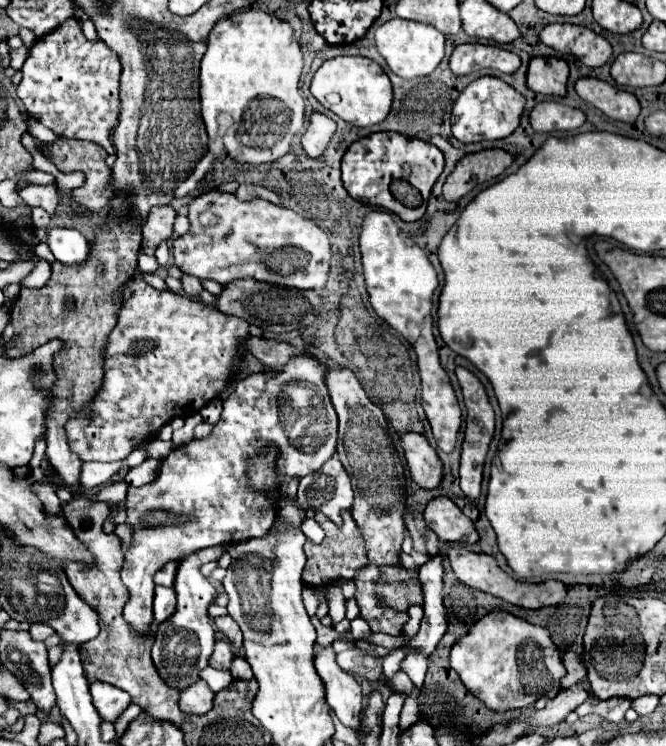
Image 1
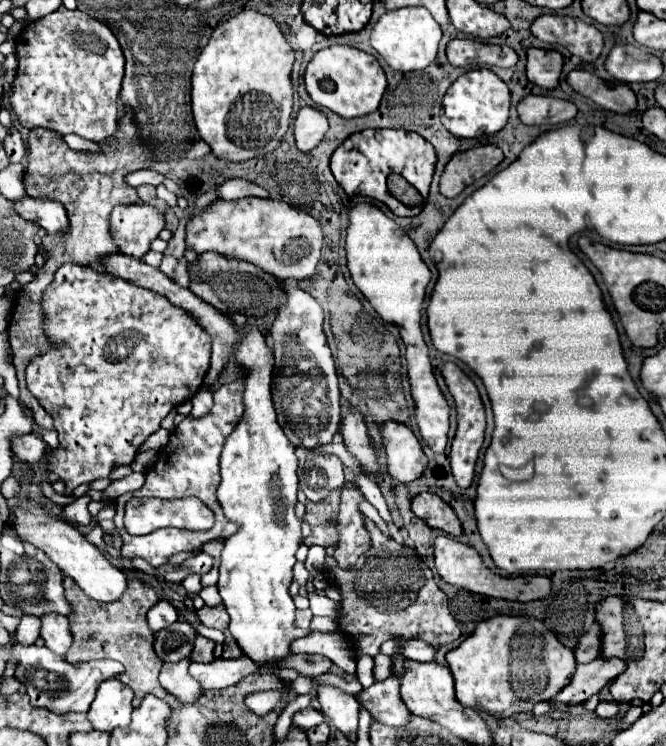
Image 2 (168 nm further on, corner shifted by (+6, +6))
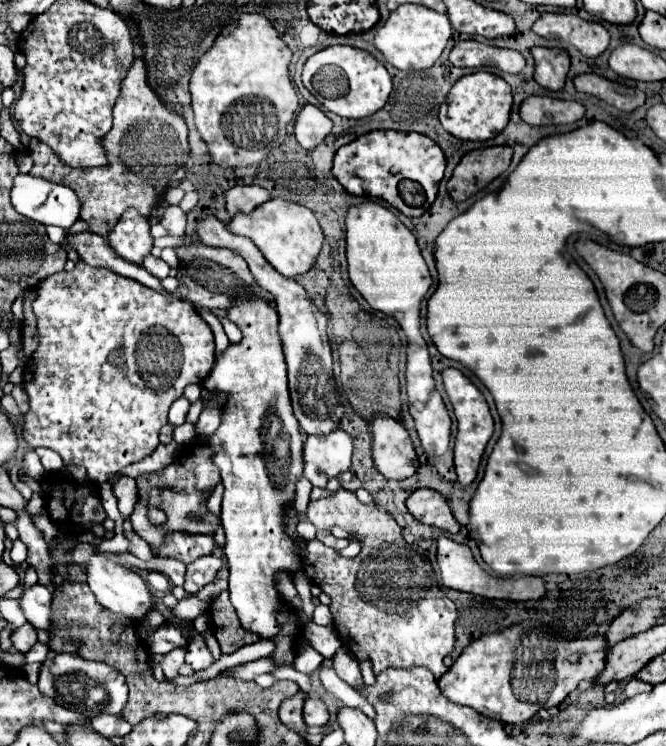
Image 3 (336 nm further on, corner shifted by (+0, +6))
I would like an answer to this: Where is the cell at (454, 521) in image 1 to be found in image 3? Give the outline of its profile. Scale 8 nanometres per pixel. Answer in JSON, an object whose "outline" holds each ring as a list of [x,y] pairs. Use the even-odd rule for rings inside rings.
{"outline":[[[419,488],[415,490],[409,498],[407,498],[407,508],[409,512],[423,524],[427,526],[435,526],[441,530],[447,530],[451,534],[459,532],[459,524],[451,514],[451,508],[447,504],[447,500],[429,488]]]}

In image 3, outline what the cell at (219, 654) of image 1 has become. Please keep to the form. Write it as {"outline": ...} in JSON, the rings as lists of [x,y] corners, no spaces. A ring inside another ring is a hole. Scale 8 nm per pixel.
{"outline":[[[201,634],[195,636],[195,638],[189,642],[189,648],[187,648],[187,664],[189,664],[195,672],[199,672],[199,670],[209,668],[213,662],[215,662],[215,660],[213,660],[211,652],[207,650],[207,646],[205,646],[205,642],[203,642],[203,636],[201,636]]]}

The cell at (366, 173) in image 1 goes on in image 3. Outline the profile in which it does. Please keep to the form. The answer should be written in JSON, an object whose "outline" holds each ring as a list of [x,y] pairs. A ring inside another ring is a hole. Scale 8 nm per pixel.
{"outline":[[[373,130],[355,138],[353,142],[341,146],[333,160],[333,176],[339,184],[353,196],[367,196],[367,198],[381,198],[389,202],[393,208],[403,212],[405,216],[421,216],[427,210],[427,204],[433,204],[437,196],[437,186],[445,172],[445,156],[443,150],[427,136],[417,132],[395,132],[395,130]],[[409,178],[423,186],[427,202],[421,208],[407,206],[399,194],[397,184],[399,180]]]}

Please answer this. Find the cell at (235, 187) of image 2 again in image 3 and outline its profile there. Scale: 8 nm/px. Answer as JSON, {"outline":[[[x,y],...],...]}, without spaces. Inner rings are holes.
{"outline":[[[235,186],[227,192],[227,212],[229,216],[237,216],[239,212],[249,214],[259,204],[267,202],[271,196],[261,186]]]}

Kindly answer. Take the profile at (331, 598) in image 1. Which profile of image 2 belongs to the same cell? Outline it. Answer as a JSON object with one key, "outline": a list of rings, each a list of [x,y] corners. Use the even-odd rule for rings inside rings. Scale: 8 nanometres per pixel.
{"outline":[[[309,630],[305,638],[293,642],[293,654],[323,654],[333,660],[333,664],[337,664],[343,672],[351,676],[357,674],[355,650],[353,646],[345,644],[345,634],[341,632]]]}

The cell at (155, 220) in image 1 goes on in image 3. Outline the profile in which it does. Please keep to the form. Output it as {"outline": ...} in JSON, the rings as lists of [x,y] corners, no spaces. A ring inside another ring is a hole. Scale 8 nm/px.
{"outline":[[[131,208],[107,234],[107,244],[123,260],[139,264],[143,262],[143,256],[153,248],[153,236],[149,230],[149,220]]]}

